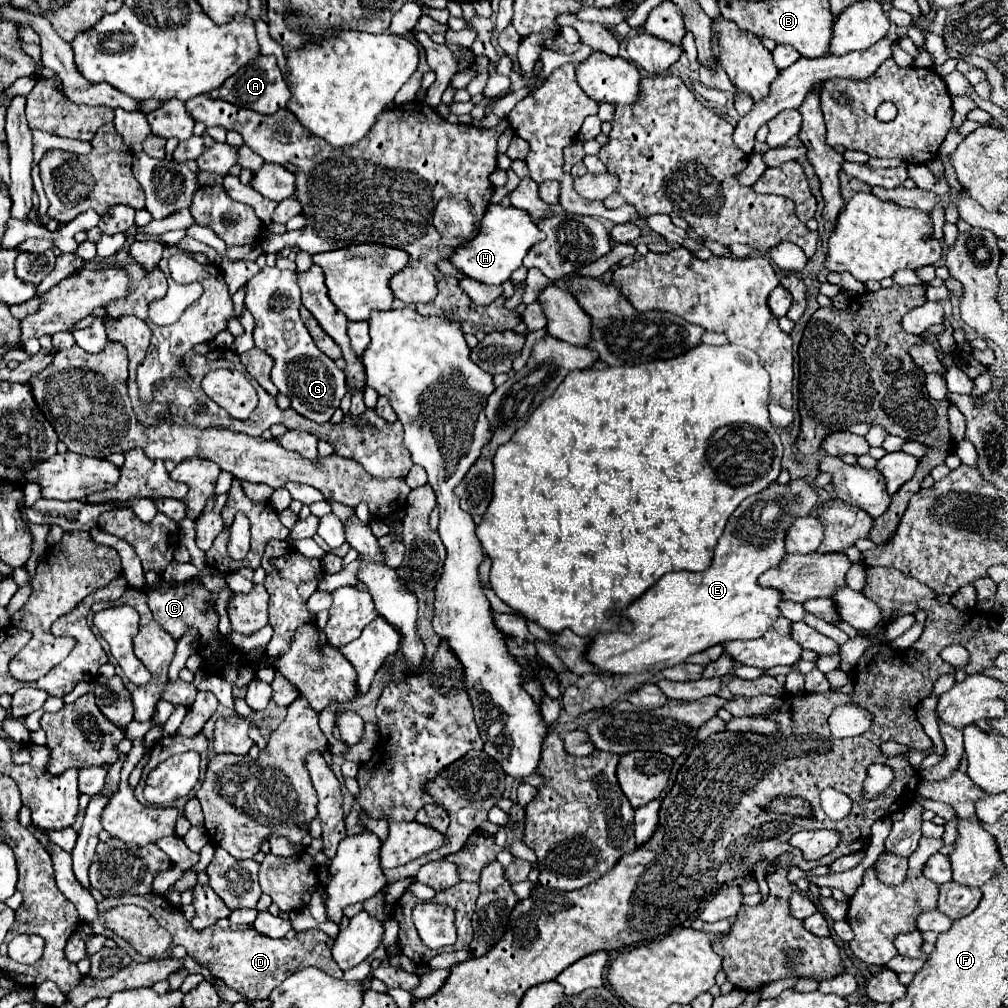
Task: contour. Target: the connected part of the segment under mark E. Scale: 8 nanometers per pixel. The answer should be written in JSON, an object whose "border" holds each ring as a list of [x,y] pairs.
{"border":[[[796,480],[788,482],[786,486],[780,484],[770,484],[766,490],[760,494],[754,494],[746,498],[736,512],[730,516],[724,534],[718,540],[718,546],[712,556],[710,568],[702,572],[670,572],[662,576],[652,588],[648,588],[636,602],[632,602],[628,608],[620,610],[618,614],[622,618],[628,618],[632,622],[632,630],[614,630],[614,632],[600,632],[590,640],[590,646],[584,654],[584,658],[604,670],[608,676],[626,676],[626,674],[640,674],[640,672],[650,672],[656,674],[668,666],[682,664],[688,656],[702,652],[710,646],[722,644],[726,640],[752,640],[760,638],[768,626],[780,616],[778,604],[780,604],[780,592],[772,588],[762,588],[758,586],[758,576],[772,568],[778,566],[778,562],[784,556],[784,530],[788,528],[788,522],[792,518],[812,514],[818,506],[818,496],[808,480]]]}

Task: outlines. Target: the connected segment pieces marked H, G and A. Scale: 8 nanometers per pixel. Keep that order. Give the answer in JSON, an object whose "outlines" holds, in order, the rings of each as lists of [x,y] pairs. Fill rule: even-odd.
{"outlines":[[[[490,204],[484,218],[480,220],[478,234],[468,240],[466,244],[454,248],[450,256],[450,264],[460,270],[466,278],[498,286],[510,280],[510,274],[522,266],[522,258],[528,254],[528,250],[544,238],[544,232],[538,230],[538,226],[528,218],[528,212],[516,210],[516,208],[502,208],[496,204]]],[[[262,268],[256,276],[246,282],[246,308],[256,320],[254,342],[256,348],[272,356],[272,382],[274,386],[290,398],[290,408],[300,416],[314,420],[316,424],[324,424],[332,418],[334,410],[340,406],[342,396],[346,394],[344,372],[330,360],[326,354],[318,350],[312,336],[308,334],[304,322],[300,320],[298,306],[300,288],[296,282],[296,272],[280,270],[280,268]],[[304,358],[304,362],[300,362]]],[[[258,54],[246,66],[242,66],[236,74],[232,74],[228,78],[228,82],[224,82],[218,90],[212,90],[208,94],[208,98],[224,100],[224,102],[230,102],[236,106],[244,106],[244,108],[260,112],[260,114],[274,114],[276,110],[286,106],[286,102],[290,98],[290,90],[282,78],[282,72],[276,64],[276,58]]]]}

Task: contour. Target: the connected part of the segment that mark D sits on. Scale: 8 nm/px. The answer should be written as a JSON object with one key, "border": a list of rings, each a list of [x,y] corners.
{"border":[[[156,894],[150,896],[150,914],[158,920],[162,928],[166,928],[172,934],[174,946],[184,946],[188,958],[192,958],[200,966],[206,966],[214,978],[220,978],[228,988],[240,992],[248,1000],[266,1000],[272,988],[284,982],[300,966],[304,968],[316,966],[332,978],[342,978],[344,974],[336,966],[336,962],[332,962],[328,936],[320,930],[299,932],[292,940],[287,938],[272,940],[268,936],[258,934],[254,928],[252,930],[222,930],[216,924],[198,932],[190,928],[188,920],[182,916],[182,912],[176,906],[172,906],[164,896],[156,896]]]}

